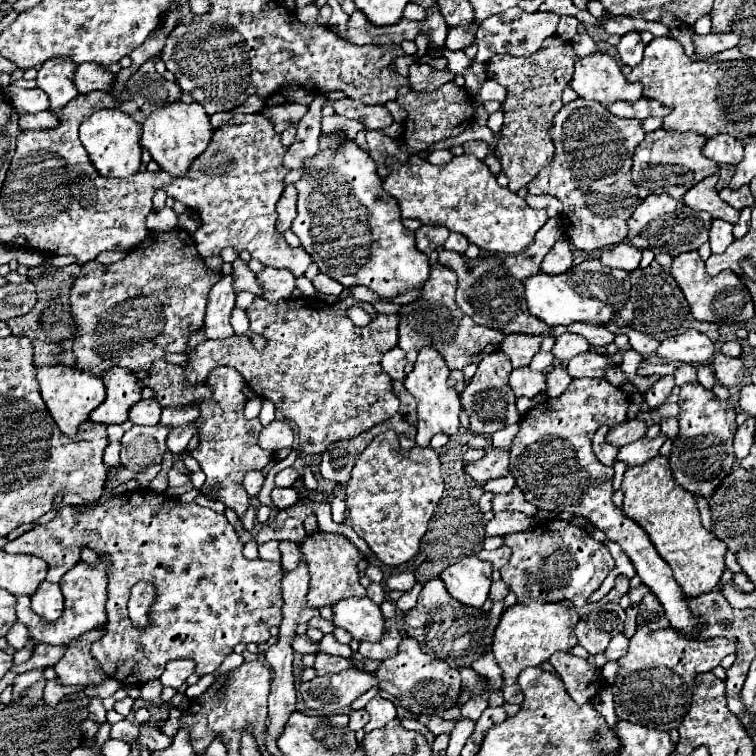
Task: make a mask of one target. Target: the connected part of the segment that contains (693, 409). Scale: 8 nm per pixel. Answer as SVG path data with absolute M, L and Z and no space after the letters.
M694 382L694 384L684 384L680 388L678 406L680 406L680 414L678 414L680 432L670 452L672 474L682 488L686 488L692 494L702 494L704 498L708 498L720 484L718 480L722 480L736 464L732 450L732 440L736 432L734 402L718 400L714 392Z

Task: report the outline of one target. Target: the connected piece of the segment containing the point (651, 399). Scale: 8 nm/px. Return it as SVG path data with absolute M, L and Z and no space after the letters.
M664 376L658 382L654 382L650 386L650 390L644 394L646 402L650 404L650 408L660 408L672 394L674 388L674 376Z

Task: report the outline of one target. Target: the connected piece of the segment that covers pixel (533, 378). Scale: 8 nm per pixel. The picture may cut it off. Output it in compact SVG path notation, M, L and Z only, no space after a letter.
M528 366L524 368L516 368L510 374L510 386L516 392L516 396L536 396L542 394L546 390L546 374L544 372L536 372Z

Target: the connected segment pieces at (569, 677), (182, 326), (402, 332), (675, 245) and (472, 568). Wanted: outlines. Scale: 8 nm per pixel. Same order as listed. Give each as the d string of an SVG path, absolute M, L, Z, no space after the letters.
M554 652L550 664L576 704L590 702L590 698L602 688L600 668L590 666L584 658L576 658L570 652Z
M178 228L172 232L150 232L146 240L142 240L126 254L126 258L116 264L104 266L94 260L84 264L70 290L70 306L76 318L74 354L78 368L100 376L112 366L122 366L136 372L144 388L146 384L142 372L146 372L154 360L162 358L164 352L184 352L188 332L204 324L208 292L218 282L218 278L220 276L212 276L208 272L192 236Z
M434 264L430 268L430 278L424 284L422 294L416 300L416 306L400 310L398 346L404 352L410 350L418 352L422 346L432 346L442 354L448 368L454 370L454 368L464 368L470 362L478 364L486 354L496 352L500 348L504 334L500 330L484 328L476 324L470 316L466 316L454 302L454 292L456 292L456 274L442 264Z
M666 194L648 196L636 208L632 218L628 220L628 240L632 246L644 250L650 248L654 252L664 252L676 256L680 252L698 250L708 240L712 216L708 212L696 212L688 208L682 200L674 200Z
M464 556L460 562L448 566L442 574L440 580L446 584L446 590L452 598L456 598L458 602L464 602L468 606L474 608L482 608L486 598L488 598L488 590L492 584L492 564L480 560L478 556Z

